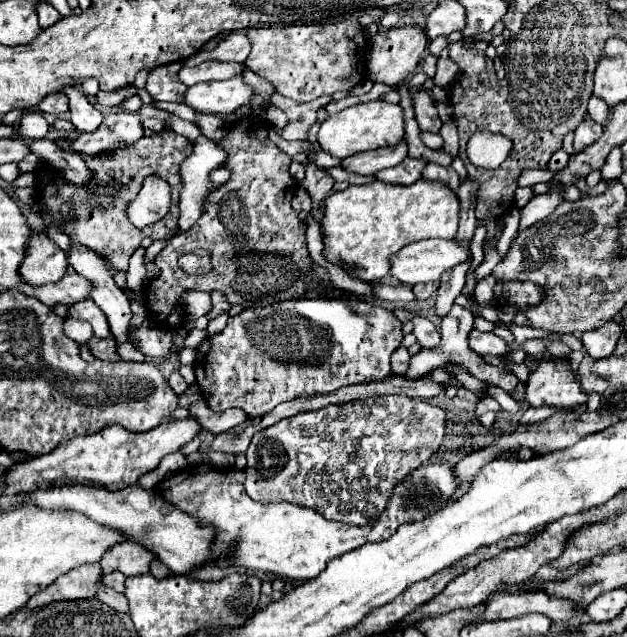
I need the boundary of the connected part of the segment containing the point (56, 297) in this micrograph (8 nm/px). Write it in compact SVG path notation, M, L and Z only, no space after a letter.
M65 274L63 280L57 284L39 286L39 288L33 288L29 284L21 284L19 290L27 296L35 296L37 300L41 300L47 306L57 306L57 304L71 306L75 302L89 298L93 284L87 282L87 278L83 278L79 274Z

